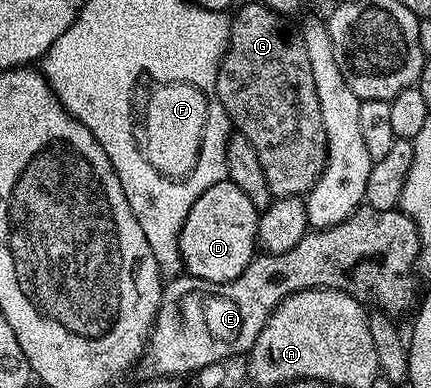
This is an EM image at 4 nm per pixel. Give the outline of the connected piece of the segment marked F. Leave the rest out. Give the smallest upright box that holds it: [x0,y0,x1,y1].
[143,83,209,179]

